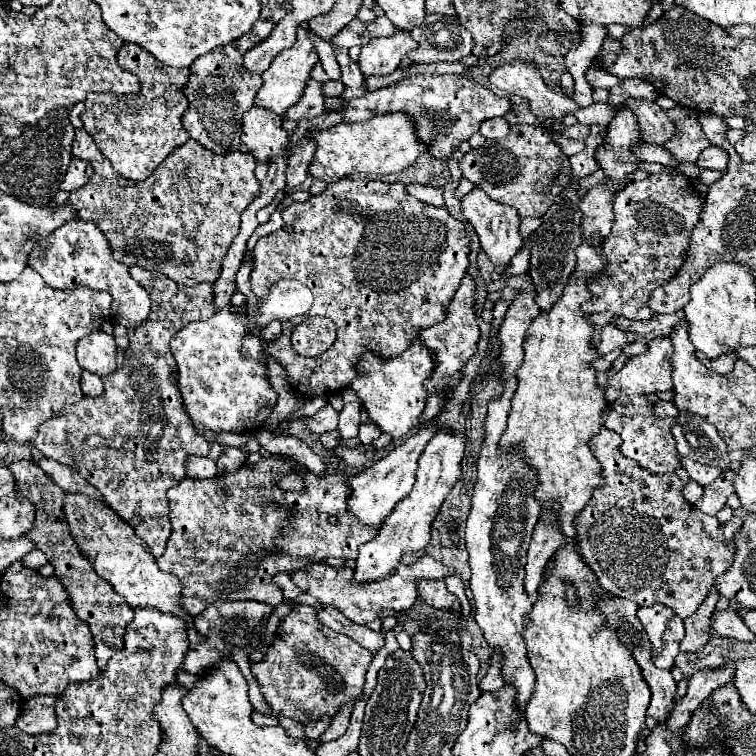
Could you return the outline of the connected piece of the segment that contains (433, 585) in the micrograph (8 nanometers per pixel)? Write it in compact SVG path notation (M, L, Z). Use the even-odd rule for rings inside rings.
M419 581L419 591L421 591L421 599L435 609L445 609L451 613L459 613L461 609L459 599L447 591L443 581Z

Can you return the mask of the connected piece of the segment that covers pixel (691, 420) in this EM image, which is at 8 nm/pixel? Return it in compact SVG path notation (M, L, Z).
M681 411L675 419L673 437L677 443L677 453L681 457L719 467L721 471L729 467L731 459L727 443L719 437L711 423L687 411Z

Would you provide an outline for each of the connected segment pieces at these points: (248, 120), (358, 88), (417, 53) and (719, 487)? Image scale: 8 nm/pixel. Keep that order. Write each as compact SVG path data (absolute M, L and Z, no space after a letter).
M251 107L241 119L241 151L251 153L259 163L269 163L275 155L287 155L287 131L281 127L279 115Z
M333 47L333 51L335 51L335 57L337 57L337 61L339 61L339 65L341 65L341 71L343 71L343 75L341 75L341 81L345 83L343 97L353 99L353 97L365 95L365 93L367 93L367 89L363 87L363 85L365 85L365 77L363 77L363 73L359 71L357 61L353 61L353 59L349 57L349 51L347 51L347 49Z
M435 15L435 21L427 19L421 27L415 27L411 37L419 43L419 47L407 57L415 63L461 61L471 55L473 49L473 37L457 17Z
M735 471L721 473L713 483L709 483L705 487L705 493L699 499L699 503L695 503L695 507L699 507L707 515L715 515L725 505L727 497L735 491L733 489L733 477L735 477Z

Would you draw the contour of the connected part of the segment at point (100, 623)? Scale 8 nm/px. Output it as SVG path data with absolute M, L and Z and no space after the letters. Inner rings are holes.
M13 461L7 465L7 469L11 469L15 477L15 497L27 499L35 505L37 523L33 525L29 533L25 533L25 537L29 537L35 543L35 547L47 555L49 563L55 569L55 577L63 583L69 595L69 603L73 611L79 615L81 621L85 621L91 627L91 633L95 639L97 663L99 663L99 669L105 671L107 659L115 651L119 651L119 647L123 647L125 625L133 619L133 611L131 607L127 607L127 603L123 603L123 599L119 599L119 595L115 595L115 591L111 591L109 583L103 583L103 579L95 575L95 571L91 569L91 563L83 559L83 555L79 553L79 547L73 541L67 527L67 519L63 515L63 489L59 489L41 471L41 467L35 465L35 461Z

